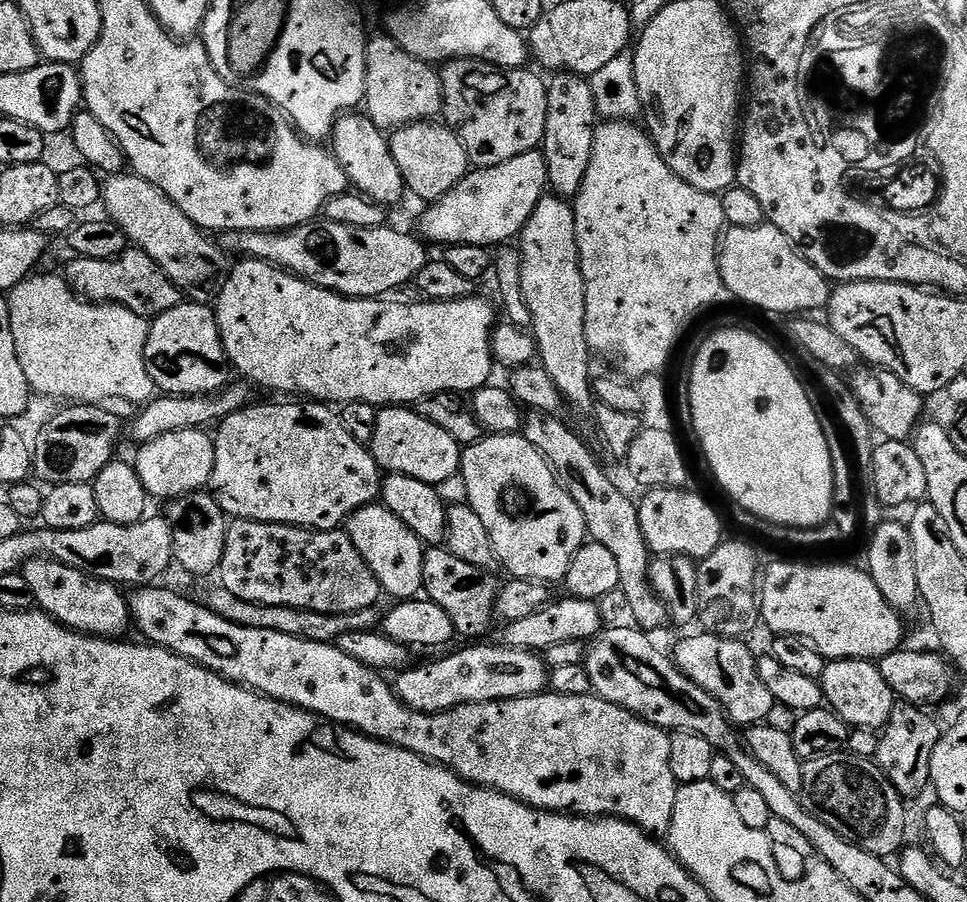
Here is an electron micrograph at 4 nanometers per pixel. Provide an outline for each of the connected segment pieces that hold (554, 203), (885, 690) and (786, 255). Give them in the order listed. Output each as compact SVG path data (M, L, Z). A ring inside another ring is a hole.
M545 194L518 237L518 251L522 296L530 310L539 363L571 407L591 409L594 371L588 363L594 353L586 338L586 286L580 269L575 207L563 196Z
M830 660L825 663L824 672L819 676L824 687L827 707L848 723L849 729L883 729L887 724L892 707L898 702L893 696L886 678L882 678L879 663L870 660Z
M767 222L758 226L729 227L718 249L724 287L744 304L764 312L807 314L828 306L830 281L796 251L778 226Z

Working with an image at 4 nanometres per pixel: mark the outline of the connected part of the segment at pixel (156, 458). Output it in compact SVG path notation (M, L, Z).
M199 428L178 430L174 434L162 434L162 438L154 438L148 444L139 445L140 453L134 459L134 467L149 497L156 499L157 496L163 502L168 502L188 492L199 492L211 481L215 449L213 437L207 431Z

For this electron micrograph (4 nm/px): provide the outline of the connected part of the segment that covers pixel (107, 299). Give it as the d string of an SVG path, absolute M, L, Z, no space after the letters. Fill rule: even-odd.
M135 246L129 247L128 251L123 252L121 256L115 256L109 260L86 258L85 256L72 258L68 269L63 269L62 275L67 280L68 287L79 299L97 304L117 304L145 318L161 316L166 310L174 310L174 306L182 303L180 287L160 269L158 262L154 262L154 258L150 258L150 254L146 254Z

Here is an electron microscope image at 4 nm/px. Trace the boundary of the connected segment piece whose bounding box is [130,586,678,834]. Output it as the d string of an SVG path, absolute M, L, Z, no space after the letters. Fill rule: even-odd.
M140 586L133 591L136 593L131 593L132 618L135 629L139 629L141 634L144 635L141 637L145 641L158 645L159 648L169 648L171 652L177 652L178 655L185 656L187 660L192 660L195 664L201 664L204 668L209 668L211 672L218 673L224 679L232 681L233 684L242 684L254 692L260 693L261 696L269 696L272 700L281 700L284 704L294 705L295 708L305 708L308 712L318 714L325 721L347 726L357 732L364 733L365 736L372 737L374 740L384 740L388 744L410 750L422 757L423 760L431 760L433 764L440 764L443 768L448 768L470 784L505 792L507 796L512 796L523 804L529 804L532 808L543 808L546 812L559 812L561 814L572 813L589 818L618 816L621 820L632 821L649 834L664 834L668 831L670 822L674 818L674 798L678 787L674 778L674 770L670 770L669 733L663 728L655 728L650 722L635 716L633 712L627 712L622 706L606 702L602 697L595 694L567 696L561 692L545 690L539 696L463 704L457 708L451 708L448 712L419 712L401 702L399 696L396 695L395 687L389 681L387 684L384 681L387 679L381 673L374 668L367 668L362 662L355 660L350 654L346 654L342 649L336 647L335 643L323 644L313 640L303 640L294 634L278 634L278 630L258 630L257 628L238 626L234 622L226 622L226 618L214 614L209 608L204 607L203 603L196 601L195 604L194 601L187 600L186 597L179 596L178 593L171 592L168 588L160 587Z

